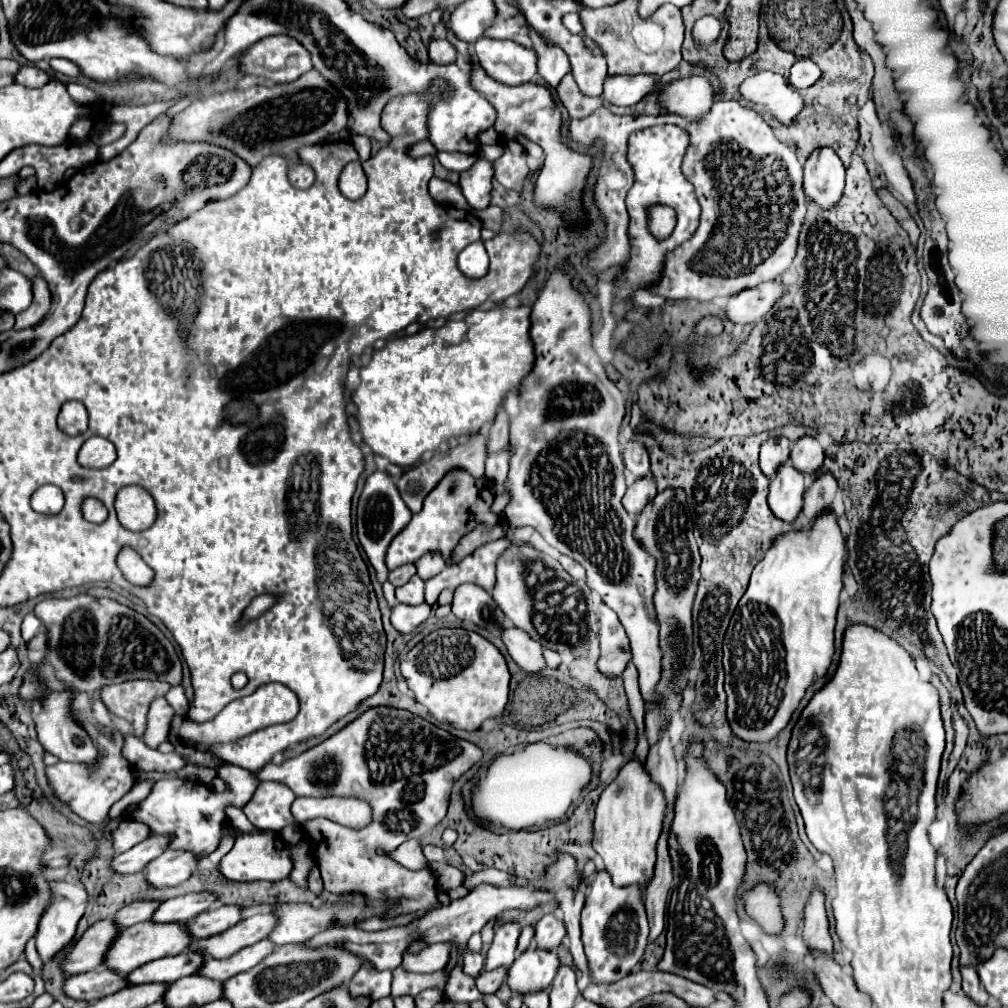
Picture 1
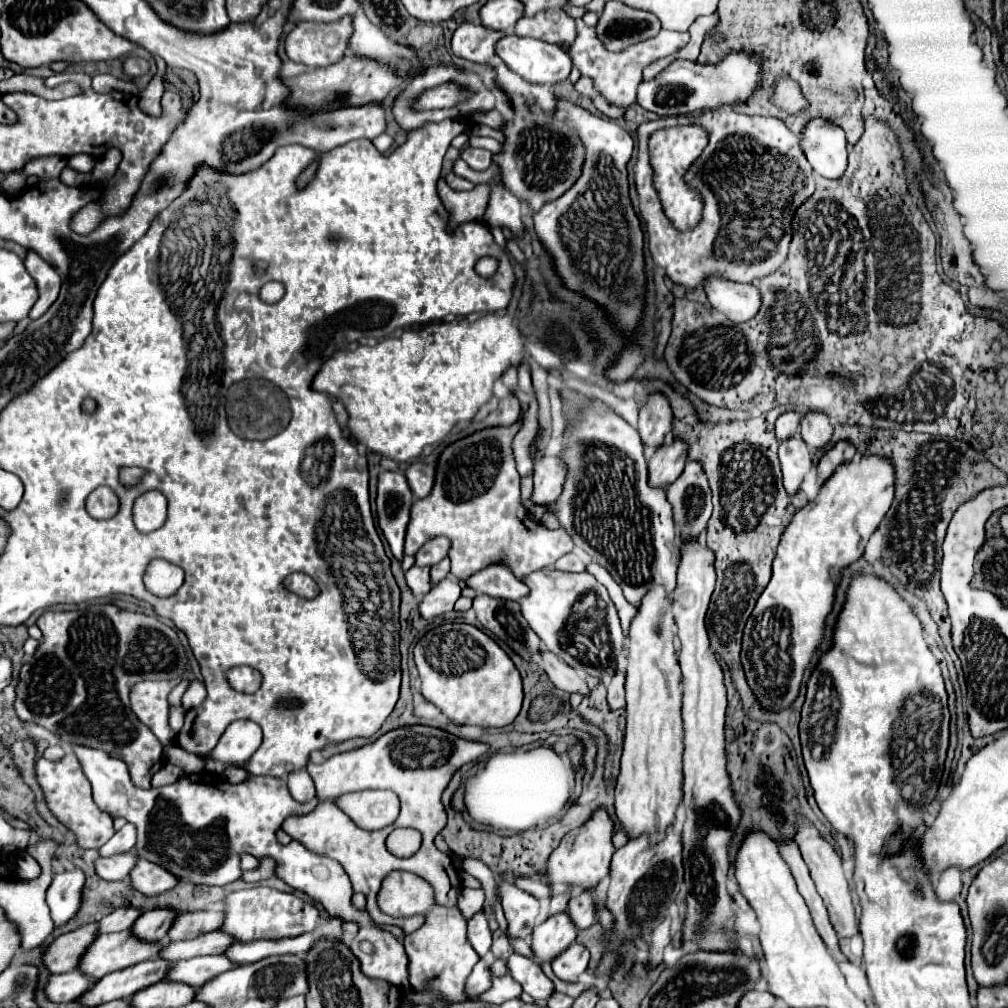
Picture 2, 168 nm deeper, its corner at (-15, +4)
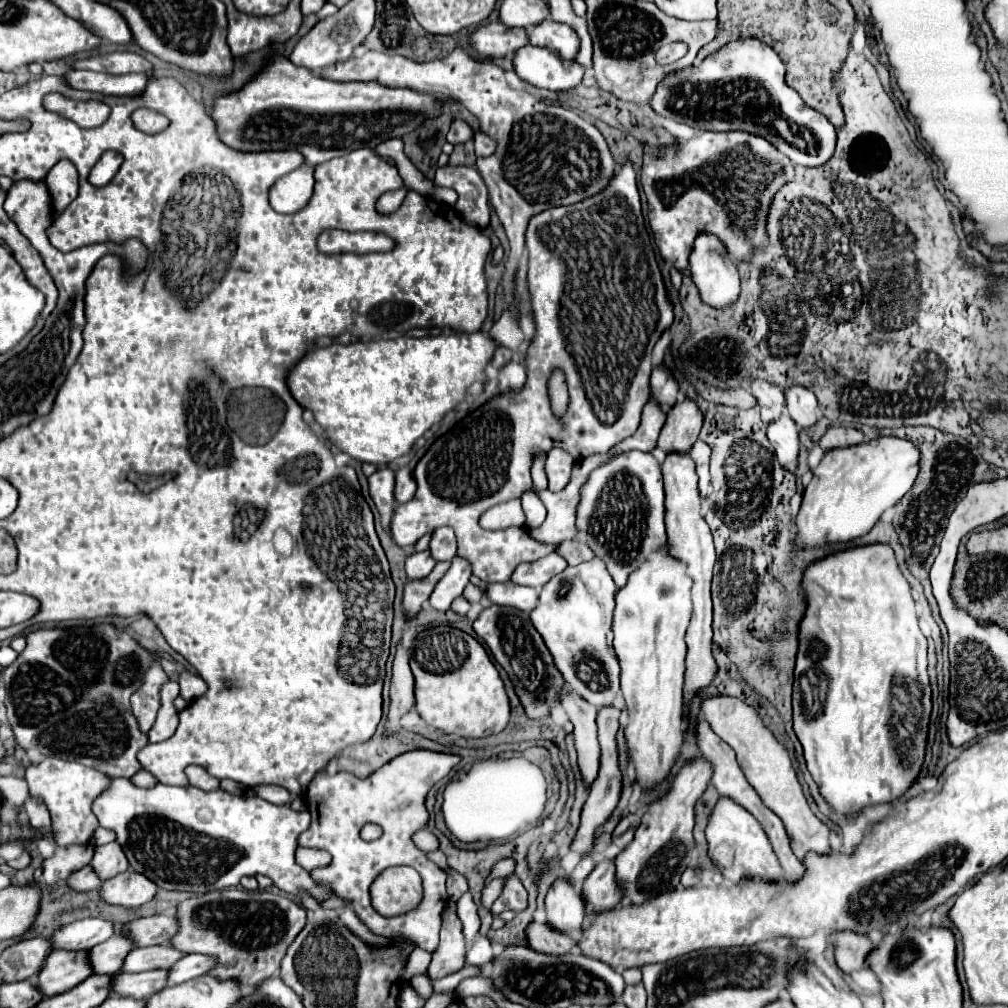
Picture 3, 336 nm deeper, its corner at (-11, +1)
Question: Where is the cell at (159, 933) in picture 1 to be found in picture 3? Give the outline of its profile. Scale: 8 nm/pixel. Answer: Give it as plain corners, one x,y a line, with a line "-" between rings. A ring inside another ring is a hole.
53,950
47,956
47,962
43,962
43,970
39,970
39,976
35,976
37,990
45,998
71,990
93,974
87,964
87,952

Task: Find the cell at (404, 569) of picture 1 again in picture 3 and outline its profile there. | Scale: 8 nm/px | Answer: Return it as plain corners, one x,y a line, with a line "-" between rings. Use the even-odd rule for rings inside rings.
443,526
443,528
435,530
429,550
431,550
431,556
435,560
453,560
453,556
457,554
455,532
449,526

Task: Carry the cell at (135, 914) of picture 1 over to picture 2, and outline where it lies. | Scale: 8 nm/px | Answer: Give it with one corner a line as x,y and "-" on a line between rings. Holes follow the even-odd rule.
123,905
99,921
99,925
101,925
99,933
131,929
131,923
135,923
135,919
139,919
141,913
145,913
145,909
135,907
135,905

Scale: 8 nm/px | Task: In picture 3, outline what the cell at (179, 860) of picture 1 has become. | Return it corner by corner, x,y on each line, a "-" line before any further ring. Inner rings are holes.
133,870
105,880
99,888
99,896
103,902
123,908
139,908
153,900
155,892
157,886
149,878
143,878
143,874

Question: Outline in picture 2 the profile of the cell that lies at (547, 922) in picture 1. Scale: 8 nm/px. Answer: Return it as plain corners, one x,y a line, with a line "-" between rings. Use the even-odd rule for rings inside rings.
581,891
579,897
569,899
565,913
571,917
571,921
575,923
575,927
579,931
591,927
593,921
595,921
595,909
593,909
593,895
591,895
591,891

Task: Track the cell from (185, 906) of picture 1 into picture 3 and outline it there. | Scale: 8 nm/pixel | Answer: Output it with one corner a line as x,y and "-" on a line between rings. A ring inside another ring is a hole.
113,934
107,942
101,942
99,946
93,946
87,956
89,956
89,966
93,974
115,974
119,972
119,966
123,964
123,958
127,952
133,948
133,942
127,942
127,938

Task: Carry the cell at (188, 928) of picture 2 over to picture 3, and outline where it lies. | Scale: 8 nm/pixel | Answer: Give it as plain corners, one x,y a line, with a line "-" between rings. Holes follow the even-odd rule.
147,916
123,924
119,932
135,946
155,946
165,944
175,934
175,926
177,922
173,916

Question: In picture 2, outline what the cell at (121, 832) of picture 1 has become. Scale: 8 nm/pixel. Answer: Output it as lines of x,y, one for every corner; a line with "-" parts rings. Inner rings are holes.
127,823
101,847
101,857
111,857
115,853
125,853
125,851
133,849
135,839
137,839
137,831
135,831
135,827
131,827
131,823

